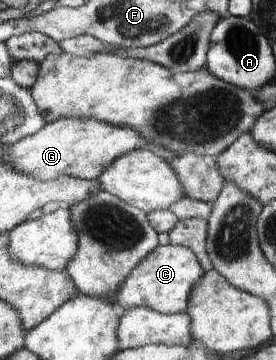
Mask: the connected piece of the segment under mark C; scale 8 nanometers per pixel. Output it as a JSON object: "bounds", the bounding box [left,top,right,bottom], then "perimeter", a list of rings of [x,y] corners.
{"bounds":[101,245,206,316],"perimeter":[[[159,245],[136,266],[112,300],[110,297],[101,299],[111,304],[119,316],[130,307],[148,307],[164,314],[184,313],[192,290],[204,275],[206,272],[192,249],[180,245]]]}

